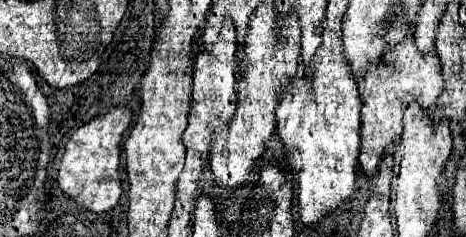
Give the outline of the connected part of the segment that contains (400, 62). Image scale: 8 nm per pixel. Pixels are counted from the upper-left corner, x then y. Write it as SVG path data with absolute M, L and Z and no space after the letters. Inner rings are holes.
M409 37L405 43L389 51L383 63L365 75L363 85L359 87L361 101L363 101L359 165L369 179L375 175L379 159L383 159L383 155L401 139L405 107L411 101L419 101L421 111L431 115L441 91L443 91L443 77L441 77L441 63L437 55L435 53L421 55L415 47L413 37Z

